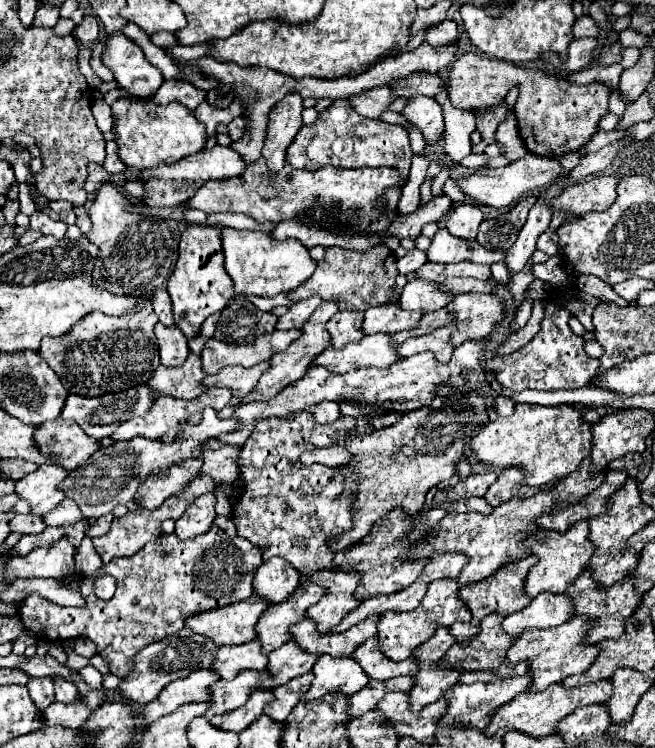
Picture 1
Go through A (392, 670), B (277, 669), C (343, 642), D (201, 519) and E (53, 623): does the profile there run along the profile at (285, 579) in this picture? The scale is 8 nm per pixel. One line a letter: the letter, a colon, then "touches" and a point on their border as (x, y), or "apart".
A: apart
B: apart
C: apart
D: apart
E: touches (254, 577)

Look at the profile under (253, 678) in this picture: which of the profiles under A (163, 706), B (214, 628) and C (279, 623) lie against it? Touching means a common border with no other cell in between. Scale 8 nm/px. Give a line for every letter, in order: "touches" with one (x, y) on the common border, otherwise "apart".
A: touches (210, 689)
B: apart
C: apart

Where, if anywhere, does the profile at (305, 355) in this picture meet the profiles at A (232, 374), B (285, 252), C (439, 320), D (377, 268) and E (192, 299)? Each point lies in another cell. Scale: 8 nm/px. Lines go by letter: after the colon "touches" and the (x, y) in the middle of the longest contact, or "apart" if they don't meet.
A: touches (260, 376)
B: apart
C: apart
D: touches (335, 302)
E: apart

